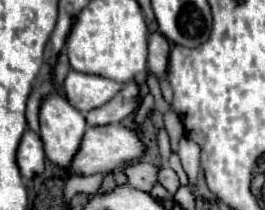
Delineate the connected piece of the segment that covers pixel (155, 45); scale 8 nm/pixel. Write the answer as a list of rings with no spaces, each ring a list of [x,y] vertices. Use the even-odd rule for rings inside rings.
[[[152,33],[150,35],[150,43],[148,43],[148,65],[152,69],[152,73],[156,73],[160,77],[160,87],[162,87],[162,95],[166,101],[172,99],[172,89],[168,85],[166,79],[166,65],[168,65],[168,53],[170,53],[170,43],[164,35],[160,33]]]

